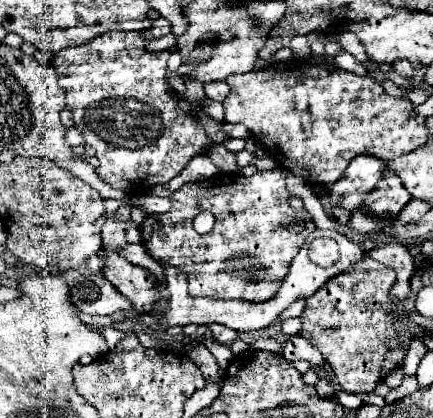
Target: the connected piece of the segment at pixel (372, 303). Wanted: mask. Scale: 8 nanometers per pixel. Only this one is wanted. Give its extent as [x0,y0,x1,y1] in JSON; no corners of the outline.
[301,256,411,394]

